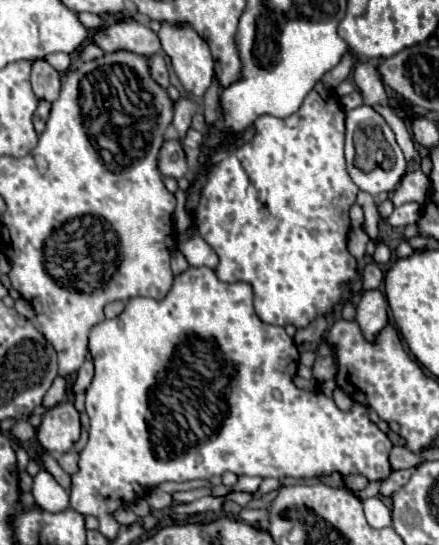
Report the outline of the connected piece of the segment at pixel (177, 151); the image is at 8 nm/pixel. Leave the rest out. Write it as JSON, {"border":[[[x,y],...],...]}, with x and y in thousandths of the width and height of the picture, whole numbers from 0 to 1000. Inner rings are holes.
{"border":[[[385,257],[371,264],[367,283],[362,283],[362,312],[371,323],[394,323],[394,327],[412,327],[431,316],[412,261]]]}

